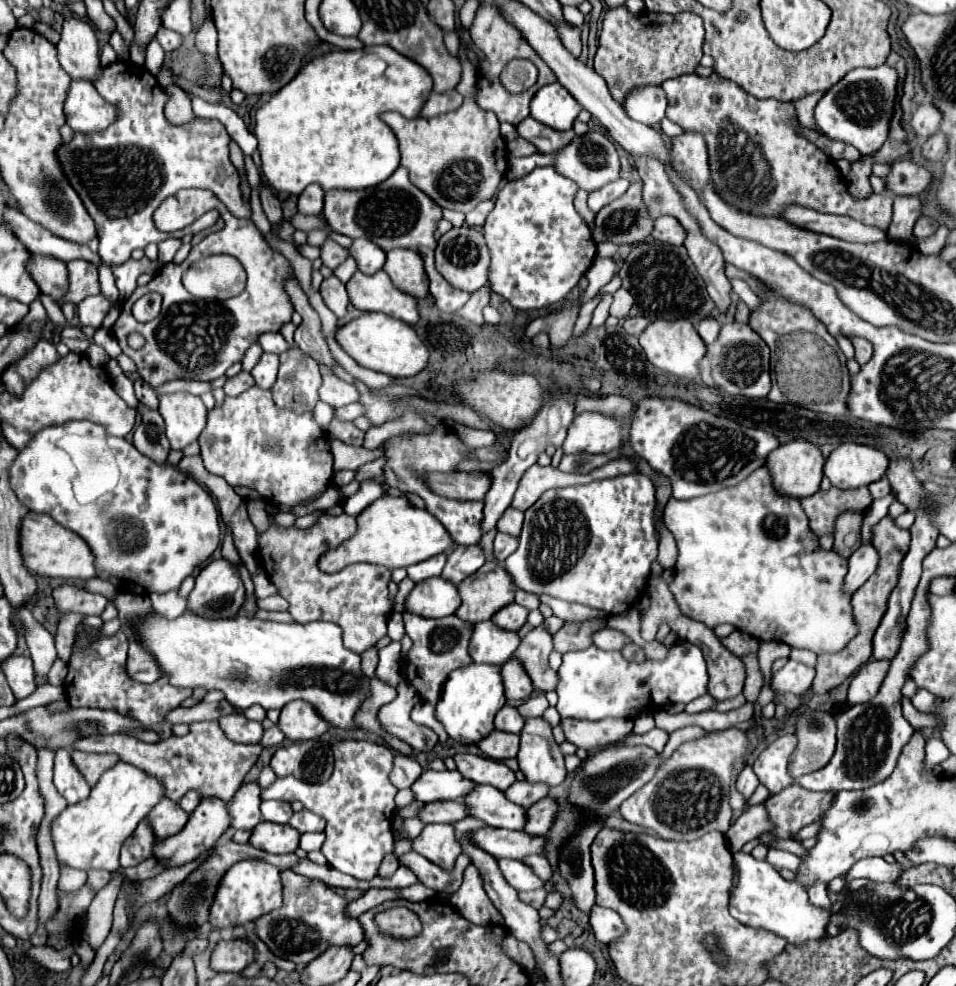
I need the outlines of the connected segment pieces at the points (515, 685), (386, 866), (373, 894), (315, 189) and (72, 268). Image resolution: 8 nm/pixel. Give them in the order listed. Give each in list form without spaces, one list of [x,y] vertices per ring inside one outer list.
[[[510,659],[510,663],[502,665],[502,677],[504,677],[504,695],[510,703],[526,701],[532,695],[534,691],[532,681],[516,659]]]
[[[388,853],[388,855],[384,857],[384,861],[382,861],[382,865],[380,865],[380,873],[378,873],[378,875],[382,875],[382,877],[392,875],[398,867],[400,867],[400,863],[398,863],[396,855],[394,855],[394,853]]]
[[[368,889],[360,899],[350,903],[350,915],[360,915],[372,907],[382,905],[384,901],[396,901],[396,899],[400,899],[400,897],[392,889]]]
[[[310,185],[298,197],[298,213],[320,215],[322,213],[322,201],[324,201],[324,191],[318,185]]]
[[[70,261],[68,263],[68,289],[62,299],[54,301],[56,305],[74,303],[78,305],[82,299],[90,295],[98,295],[98,269],[88,261]]]

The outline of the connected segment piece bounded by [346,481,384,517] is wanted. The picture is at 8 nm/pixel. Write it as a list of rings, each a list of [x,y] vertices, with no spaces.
[[[364,481],[362,485],[360,485],[360,489],[352,495],[352,497],[348,497],[348,515],[360,515],[370,503],[374,503],[378,497],[382,497],[384,495],[384,489],[382,489],[382,485],[378,483],[378,481]]]

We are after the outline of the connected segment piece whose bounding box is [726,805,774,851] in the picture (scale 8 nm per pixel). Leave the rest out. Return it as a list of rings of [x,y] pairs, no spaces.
[[[764,805],[758,807],[748,807],[730,827],[730,831],[726,831],[726,839],[728,839],[728,847],[730,851],[740,851],[744,843],[752,841],[752,839],[760,839],[760,835],[774,831],[774,824],[768,817],[768,811]]]

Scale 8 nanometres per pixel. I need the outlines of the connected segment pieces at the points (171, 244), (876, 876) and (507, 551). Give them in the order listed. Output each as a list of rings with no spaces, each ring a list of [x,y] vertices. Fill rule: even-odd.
[[[166,239],[166,241],[162,241],[160,245],[158,245],[158,249],[160,249],[160,255],[158,255],[158,261],[160,263],[170,263],[172,259],[174,259],[174,255],[176,255],[176,251],[180,249],[180,245],[182,245],[182,241],[180,239]]]
[[[882,857],[862,859],[860,863],[856,863],[856,865],[848,871],[848,875],[846,875],[846,885],[844,885],[842,893],[848,893],[848,887],[850,887],[850,881],[852,881],[852,879],[866,877],[866,879],[872,879],[872,881],[878,881],[878,883],[896,883],[904,871],[906,871],[906,869],[904,869],[898,861],[896,861],[896,863],[886,863]]]
[[[502,531],[496,533],[496,539],[494,539],[494,557],[498,561],[504,561],[516,549],[518,549],[518,537],[512,537],[512,535],[502,533]]]

